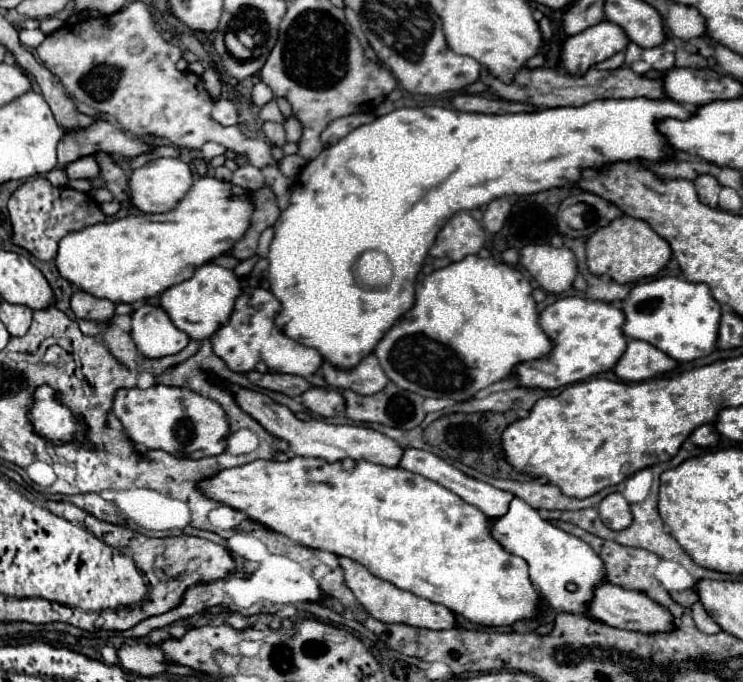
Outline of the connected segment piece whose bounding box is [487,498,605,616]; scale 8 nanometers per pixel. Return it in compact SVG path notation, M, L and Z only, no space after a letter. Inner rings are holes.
M513 498L509 502L509 510L505 516L489 518L491 536L513 556L521 556L529 566L529 578L533 586L547 598L551 608L563 608L571 614L587 614L587 602L593 598L593 588L603 582L605 568L601 558L577 536L563 532L551 522L543 520L535 508L531 508L521 498ZM567 582L575 582L577 590L565 590Z

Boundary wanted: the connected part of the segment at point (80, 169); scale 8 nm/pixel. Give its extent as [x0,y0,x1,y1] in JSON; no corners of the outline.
[65,156,99,179]

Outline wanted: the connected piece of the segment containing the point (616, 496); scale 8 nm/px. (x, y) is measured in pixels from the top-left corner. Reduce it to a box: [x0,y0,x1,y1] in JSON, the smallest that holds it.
[599,492,633,530]

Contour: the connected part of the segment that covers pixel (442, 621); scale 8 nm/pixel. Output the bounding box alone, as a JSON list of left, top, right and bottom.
[339,556,455,630]

